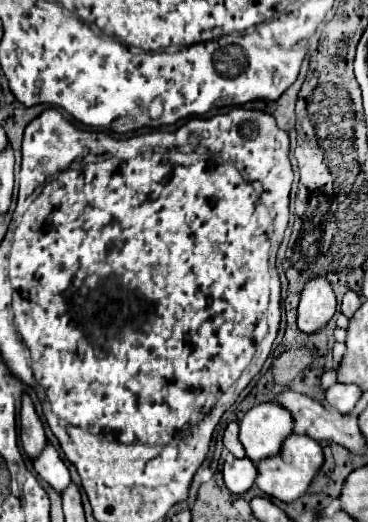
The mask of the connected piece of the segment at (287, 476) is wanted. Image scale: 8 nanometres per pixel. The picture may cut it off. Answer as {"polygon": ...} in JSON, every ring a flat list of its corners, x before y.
{"polygon":[[291,435,283,443,283,449,277,457,269,457,269,459,259,461,259,465,257,465,259,475,257,475,255,485,269,497,275,497,275,499,285,501,285,503,293,503,301,495,307,493,313,479,321,471,323,461,325,461,325,457,323,457,321,445,317,441,313,441,311,437,305,437,305,435]]}

